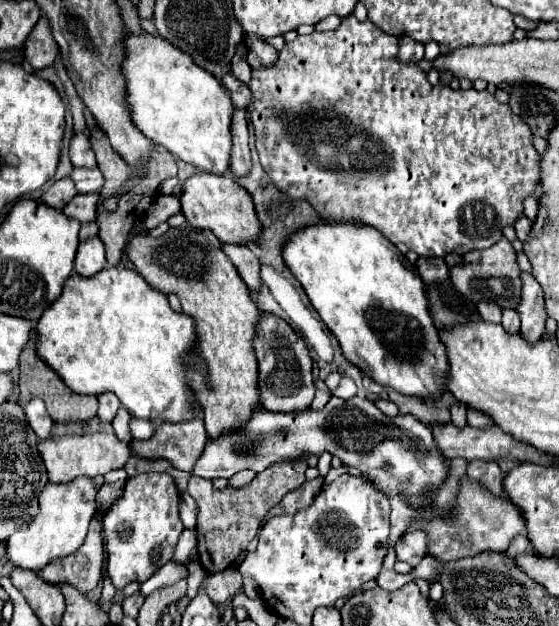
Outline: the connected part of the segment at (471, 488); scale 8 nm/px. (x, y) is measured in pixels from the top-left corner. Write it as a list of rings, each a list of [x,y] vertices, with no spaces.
[[[463,478],[457,508],[449,516],[433,518],[429,524],[415,522],[409,530],[425,530],[429,534],[427,552],[437,556],[441,562],[449,562],[475,556],[483,550],[505,552],[513,538],[525,530],[525,518],[513,502],[507,502],[507,498],[493,496],[491,492],[485,492],[485,488],[477,488],[469,478]]]

